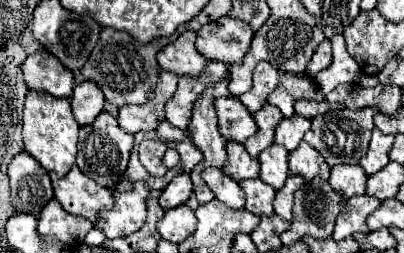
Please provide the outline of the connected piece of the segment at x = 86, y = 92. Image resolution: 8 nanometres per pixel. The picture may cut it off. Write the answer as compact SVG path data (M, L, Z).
M82 81L74 87L74 95L70 97L72 113L78 125L92 125L94 119L102 113L104 95L92 81Z

